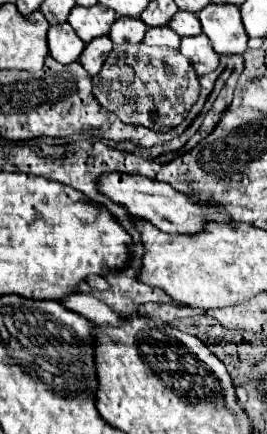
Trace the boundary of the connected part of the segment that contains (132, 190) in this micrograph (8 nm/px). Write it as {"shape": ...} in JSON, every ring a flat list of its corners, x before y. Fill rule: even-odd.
{"shape":[[103,173,99,177,99,185,97,185,99,193,103,193,105,197,109,197,113,203,123,205,127,209,129,215,137,215,143,217,151,223,155,223,155,227,159,227,165,233,181,233,181,235,193,235,203,231,207,221,217,221,217,223,231,223,229,215,219,209,219,207,211,207,207,203,193,203,187,195,175,191,169,183,161,183,161,181,153,181,141,175,127,175,127,173]]}

